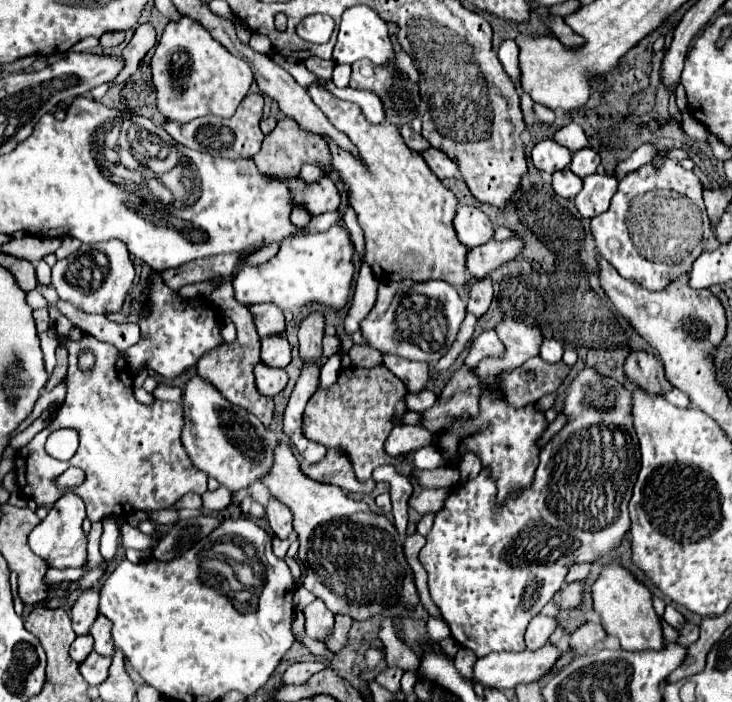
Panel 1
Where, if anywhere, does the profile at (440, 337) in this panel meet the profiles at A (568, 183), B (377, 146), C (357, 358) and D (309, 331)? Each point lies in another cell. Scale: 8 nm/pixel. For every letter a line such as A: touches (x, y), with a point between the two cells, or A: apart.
A: apart
B: touches (423, 281)
C: touches (374, 347)
D: apart

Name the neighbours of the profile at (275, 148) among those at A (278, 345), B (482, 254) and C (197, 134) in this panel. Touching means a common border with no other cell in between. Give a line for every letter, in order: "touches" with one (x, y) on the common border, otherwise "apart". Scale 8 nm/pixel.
A: apart
B: apart
C: touches (260, 147)

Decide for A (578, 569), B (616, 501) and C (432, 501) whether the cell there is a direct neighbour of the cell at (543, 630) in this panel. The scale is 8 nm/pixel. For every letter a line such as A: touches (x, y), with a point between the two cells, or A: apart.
A: apart
B: touches (526, 628)
C: apart

